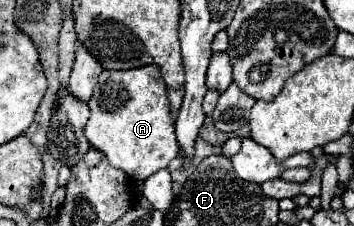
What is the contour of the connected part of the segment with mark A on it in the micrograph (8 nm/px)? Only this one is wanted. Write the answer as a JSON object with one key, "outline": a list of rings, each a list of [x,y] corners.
{"outline":[[[145,65],[129,71],[103,71],[99,75],[99,83],[89,99],[91,117],[85,127],[85,135],[89,143],[103,151],[109,163],[117,169],[123,169],[131,179],[145,181],[159,169],[165,169],[177,157],[177,139],[175,139],[175,119],[171,117],[171,105],[167,97],[167,85],[161,79],[161,71],[155,65]]]}

